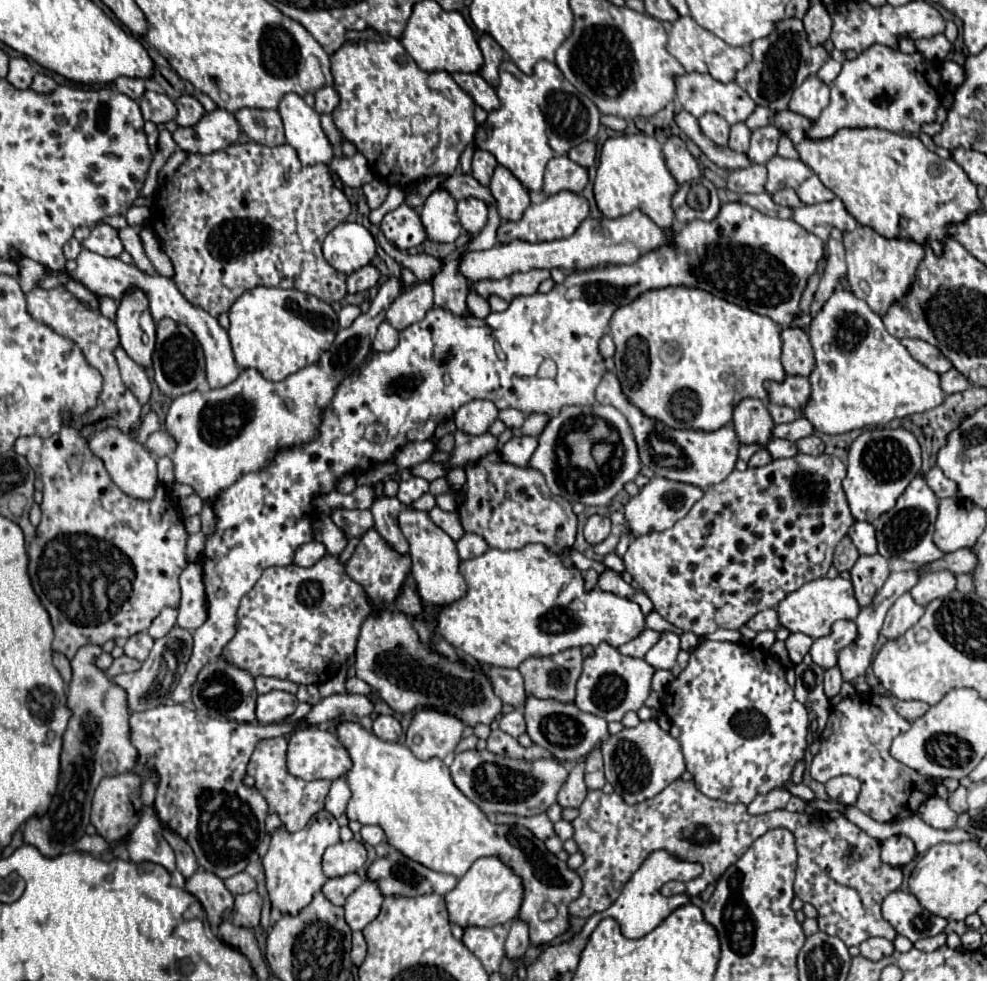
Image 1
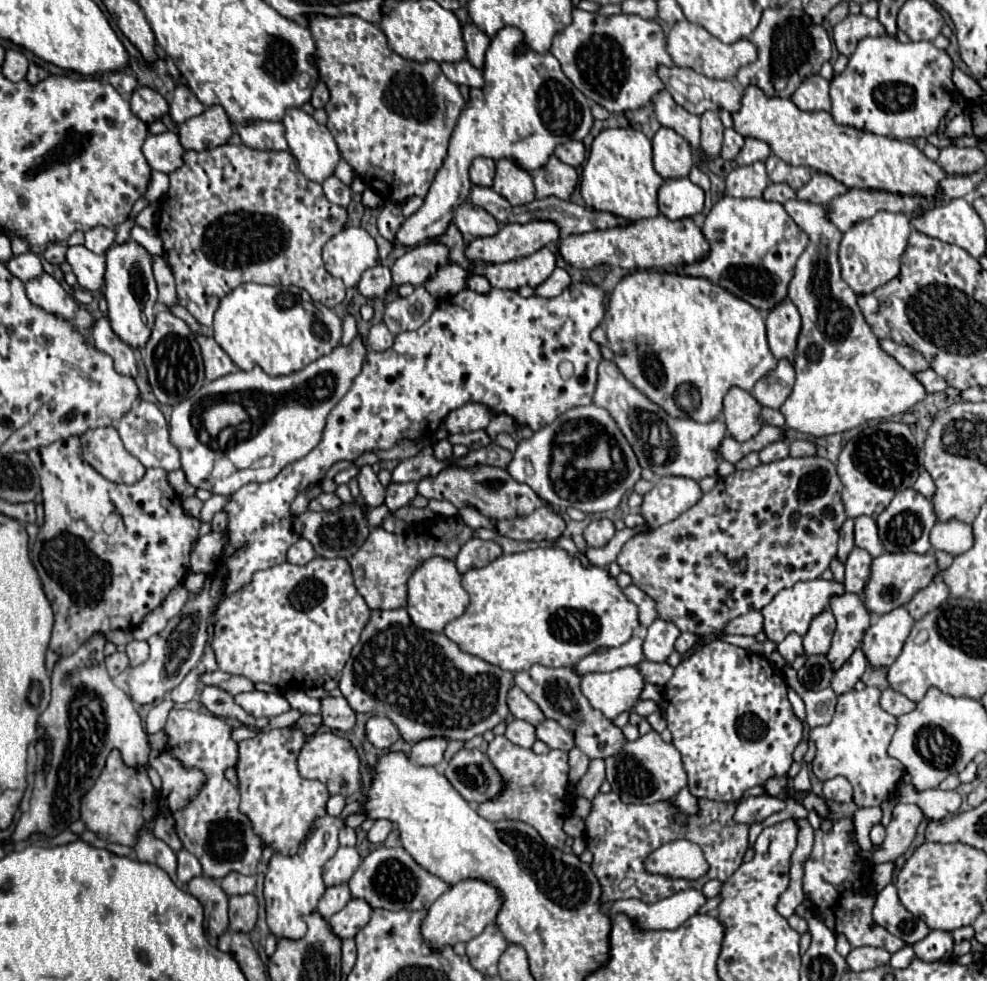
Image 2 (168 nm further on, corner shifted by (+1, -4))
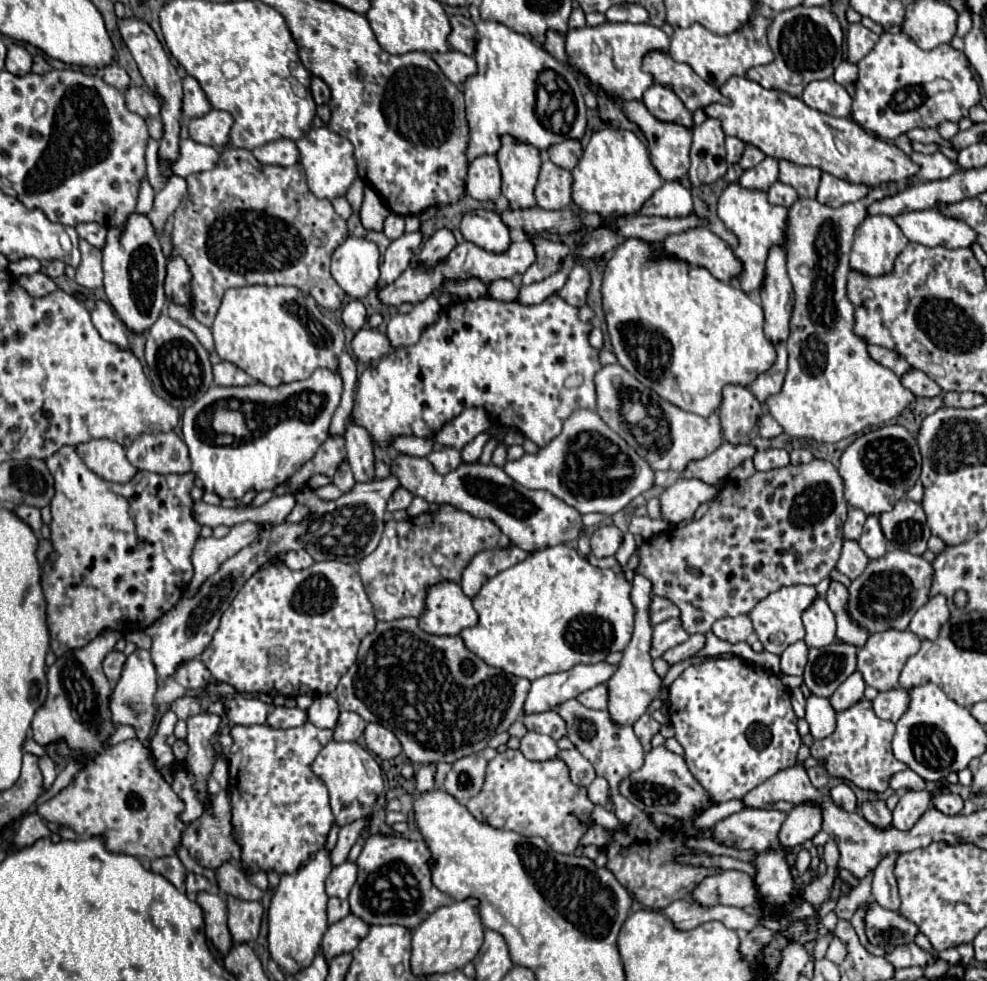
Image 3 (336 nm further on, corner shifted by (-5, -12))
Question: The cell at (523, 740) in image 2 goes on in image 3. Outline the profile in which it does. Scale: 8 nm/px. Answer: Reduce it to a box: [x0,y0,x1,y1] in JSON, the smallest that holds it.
[520,733,558,761]

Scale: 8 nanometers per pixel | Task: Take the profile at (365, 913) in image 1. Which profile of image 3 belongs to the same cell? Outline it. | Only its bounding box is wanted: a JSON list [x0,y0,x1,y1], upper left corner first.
[322,913,370,961]

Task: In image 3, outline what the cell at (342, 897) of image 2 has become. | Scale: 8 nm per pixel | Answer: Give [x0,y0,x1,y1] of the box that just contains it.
[328,897,350,925]

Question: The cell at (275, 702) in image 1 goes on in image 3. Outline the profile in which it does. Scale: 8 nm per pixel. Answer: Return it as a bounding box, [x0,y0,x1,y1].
[224,699,270,725]

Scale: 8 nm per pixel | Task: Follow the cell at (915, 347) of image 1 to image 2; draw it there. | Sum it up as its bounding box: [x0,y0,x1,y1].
[880,339,928,373]

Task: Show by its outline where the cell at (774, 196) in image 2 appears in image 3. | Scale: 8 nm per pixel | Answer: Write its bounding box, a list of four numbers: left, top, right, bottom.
[768,181,798,207]

